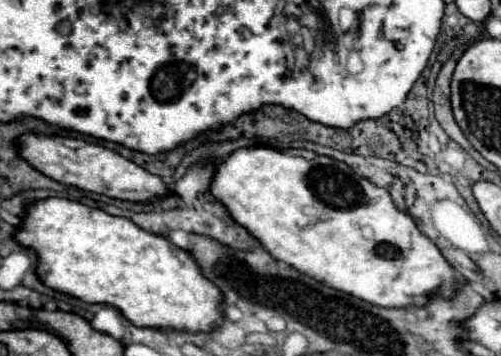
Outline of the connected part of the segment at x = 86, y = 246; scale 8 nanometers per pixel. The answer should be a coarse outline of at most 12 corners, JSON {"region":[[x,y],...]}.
{"region":[[78,201],[28,207],[44,285],[138,327],[210,333],[188,251]]}

